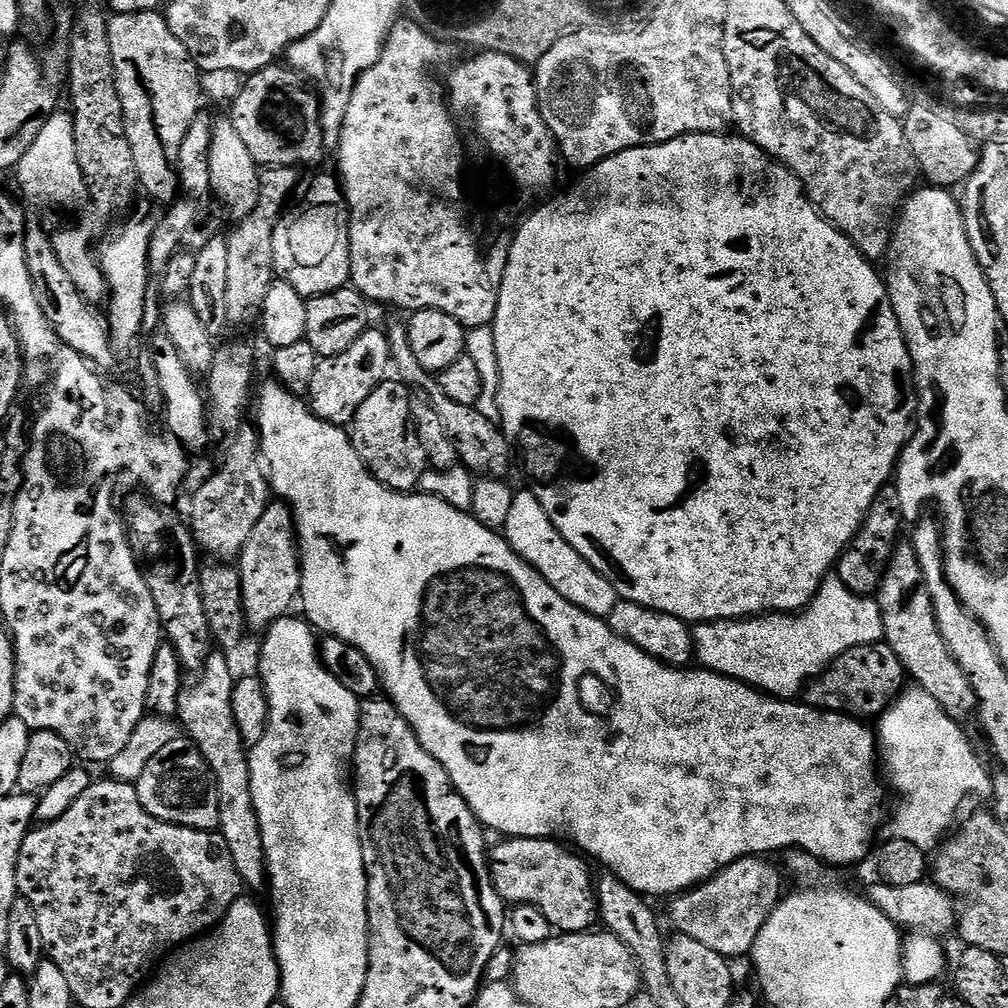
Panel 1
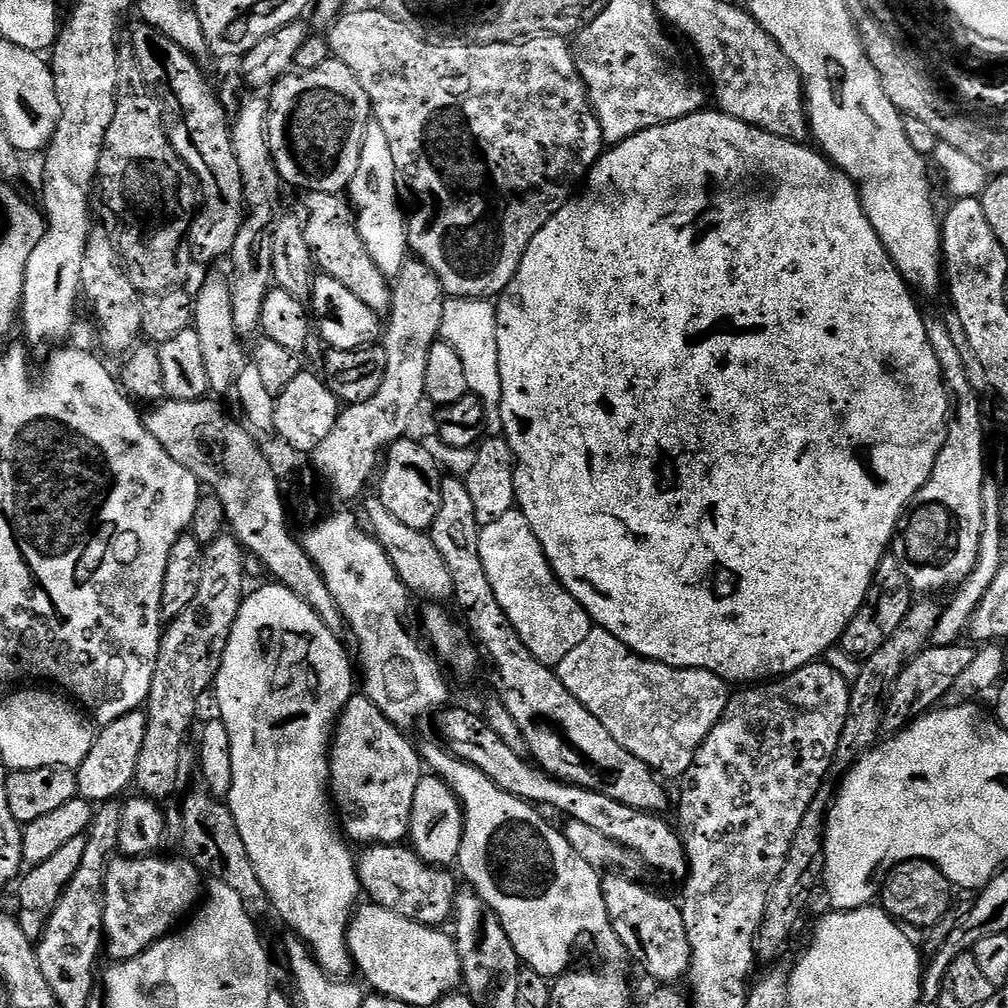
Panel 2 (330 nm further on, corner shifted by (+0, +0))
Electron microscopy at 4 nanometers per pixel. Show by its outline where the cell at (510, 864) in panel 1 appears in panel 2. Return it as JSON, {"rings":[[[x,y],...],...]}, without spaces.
{"rings":[[[403,843],[373,844],[361,852],[364,853],[359,853],[356,873],[363,895],[371,903],[429,926],[444,926],[447,920],[449,923],[453,919],[458,885],[457,877],[452,877],[447,867],[427,864],[416,851]]]}

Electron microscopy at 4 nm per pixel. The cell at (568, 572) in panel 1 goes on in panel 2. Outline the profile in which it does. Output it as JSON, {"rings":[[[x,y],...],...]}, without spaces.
{"rings":[[[513,510],[502,514],[502,518],[497,518],[495,522],[483,525],[478,550],[482,554],[482,566],[486,566],[486,578],[490,578],[490,586],[494,586],[498,602],[502,602],[502,610],[506,610],[510,622],[514,622],[514,630],[518,630],[530,654],[534,654],[534,658],[538,658],[538,662],[543,664],[560,664],[562,658],[566,658],[566,654],[574,650],[574,646],[579,646],[586,639],[586,634],[590,634],[594,625],[586,609],[562,587],[552,573],[544,547],[538,542],[530,522],[526,522],[523,512]]]}

